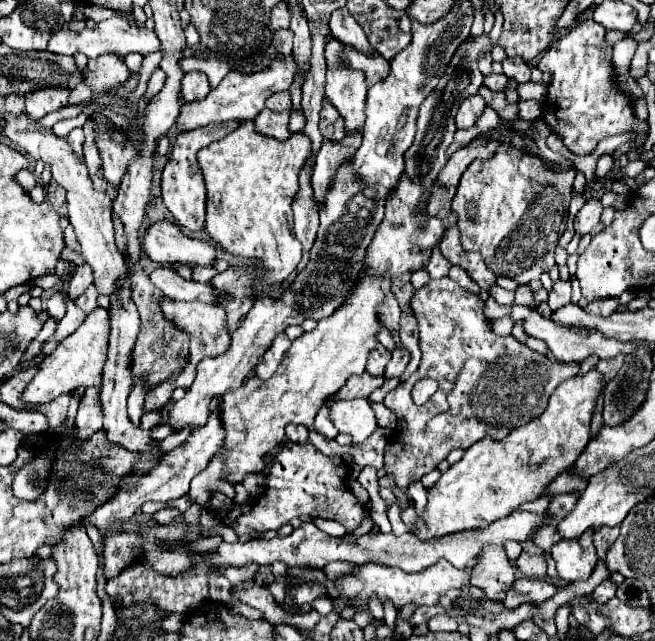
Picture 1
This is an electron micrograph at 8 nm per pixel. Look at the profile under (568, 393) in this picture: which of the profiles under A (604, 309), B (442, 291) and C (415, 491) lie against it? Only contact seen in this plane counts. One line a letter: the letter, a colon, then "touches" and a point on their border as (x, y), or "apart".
A: apart
B: touches (527, 422)
C: touches (425, 504)

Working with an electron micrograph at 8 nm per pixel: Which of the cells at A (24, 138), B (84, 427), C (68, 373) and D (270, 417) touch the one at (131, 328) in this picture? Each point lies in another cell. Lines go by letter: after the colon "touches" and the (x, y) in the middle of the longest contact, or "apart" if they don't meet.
A: touches (121, 280)
B: touches (101, 408)
C: touches (108, 343)
D: apart

